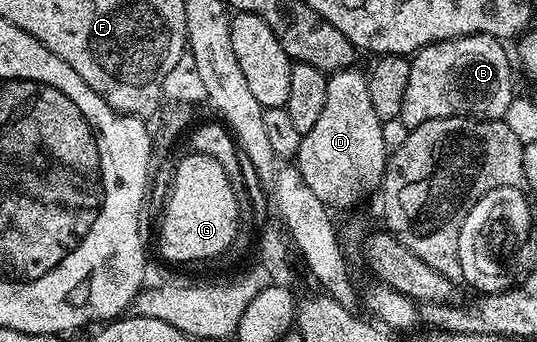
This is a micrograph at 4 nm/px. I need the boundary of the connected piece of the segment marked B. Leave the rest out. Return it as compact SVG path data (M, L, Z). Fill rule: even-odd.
M463 35L431 43L410 59L410 82L399 117L411 129L435 119L503 120L514 98L512 63L503 42L489 35Z

